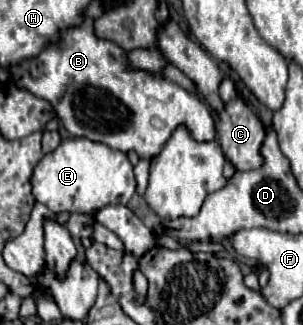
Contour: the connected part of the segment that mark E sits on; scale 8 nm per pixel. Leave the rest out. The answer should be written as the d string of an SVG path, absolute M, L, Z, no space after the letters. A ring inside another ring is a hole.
M71 137L65 139L55 151L47 153L35 167L33 177L31 177L31 185L33 185L33 197L35 201L43 203L49 207L51 213L89 213L93 215L99 207L105 205L127 205L127 201L133 197L135 193L135 177L133 177L133 165L129 163L127 155L109 147L103 147L103 143L91 143L89 139L79 139L79 137Z

